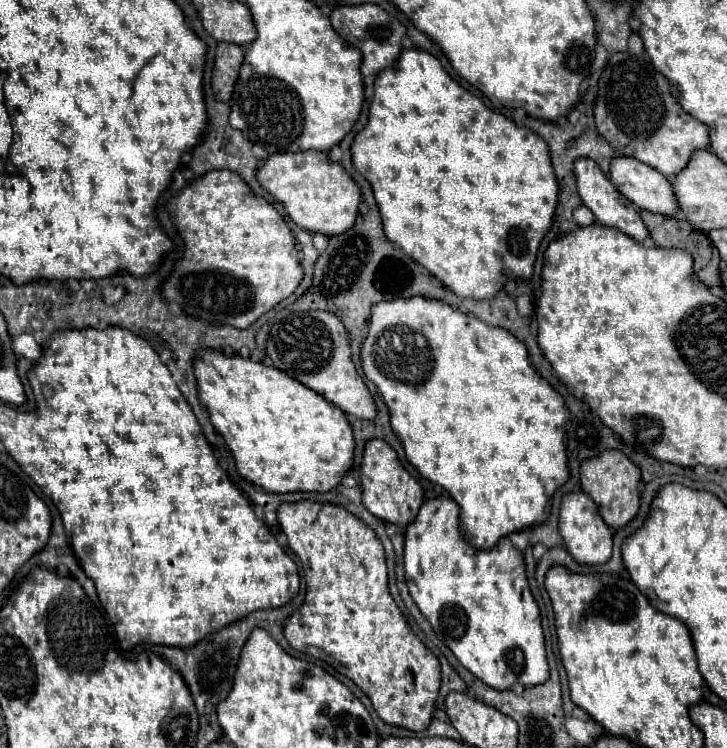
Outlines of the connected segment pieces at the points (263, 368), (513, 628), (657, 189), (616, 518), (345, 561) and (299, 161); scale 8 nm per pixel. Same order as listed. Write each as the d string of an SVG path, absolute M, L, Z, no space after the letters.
M199 350L193 368L197 374L199 398L215 430L231 450L239 476L267 492L327 492L341 482L341 476L351 466L355 446L351 424L341 408L307 386L301 386L301 382L289 378L285 372L251 358L241 358L239 354L227 356L219 350Z
M437 496L425 500L417 520L405 528L403 562L411 598L457 660L485 684L497 690L509 690L515 682L543 684L549 678L549 666L539 608L525 578L523 554L509 538L501 538L489 550L473 548L461 536L457 518L457 502Z
M621 154L613 156L609 166L609 180L627 200L631 200L641 210L665 216L673 216L677 210L671 182L637 158Z
M603 450L597 454L597 458L587 458L587 462L583 462L579 468L579 476L583 490L593 498L593 502L597 502L601 518L609 528L621 528L633 520L639 510L641 472L623 452Z
M311 500L281 504L277 510L277 520L281 532L287 536L289 548L301 560L305 576L305 600L283 622L283 634L287 642L295 650L323 660L339 674L351 678L357 688L369 696L375 712L383 722L415 732L427 728L441 684L439 660L411 632L401 610L393 602L387 588L385 552L375 532L343 506Z
M307 150L297 154L271 154L267 160L261 160L261 166L257 168L257 180L275 202L283 204L289 218L309 232L335 236L349 230L355 222L361 190L341 168L341 164L331 162L325 152Z

